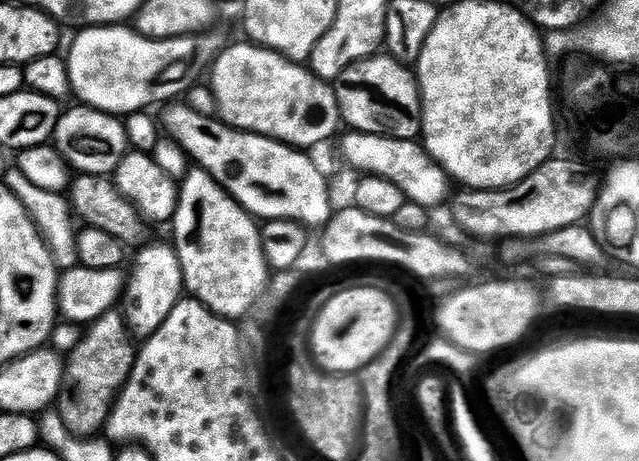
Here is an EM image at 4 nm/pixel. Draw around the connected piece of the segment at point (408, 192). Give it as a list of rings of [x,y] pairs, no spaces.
[[[355,130],[349,131],[349,133],[349,136],[344,140],[344,156],[360,171],[360,174],[381,176],[390,182],[394,182],[394,186],[398,186],[398,190],[402,190],[411,203],[421,204],[423,208],[429,210],[435,210],[444,199],[444,203],[449,199],[448,184],[450,185],[450,177],[448,173],[424,151],[416,140],[395,140],[389,136],[367,136],[365,132]]]

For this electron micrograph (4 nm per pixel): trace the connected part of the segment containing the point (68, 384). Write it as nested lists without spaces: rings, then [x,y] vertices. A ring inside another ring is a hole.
[[[119,311],[107,312],[102,318],[98,318],[93,324],[87,325],[86,331],[81,335],[78,346],[73,352],[67,353],[64,365],[64,386],[58,397],[58,411],[62,422],[81,438],[92,438],[96,432],[105,427],[108,415],[112,413],[112,405],[116,403],[116,397],[123,390],[128,380],[130,370],[136,361],[138,351],[137,345],[132,345],[133,337],[130,335],[129,327],[123,315]]]

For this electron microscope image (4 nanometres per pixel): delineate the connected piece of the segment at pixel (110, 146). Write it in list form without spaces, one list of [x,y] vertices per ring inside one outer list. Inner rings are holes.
[[[75,106],[69,110],[61,111],[60,121],[56,123],[54,133],[54,147],[64,157],[69,169],[85,176],[106,176],[111,177],[117,166],[124,161],[124,157],[130,151],[128,142],[128,130],[125,121],[119,116],[112,116],[109,112],[100,112],[97,108],[87,106]]]

